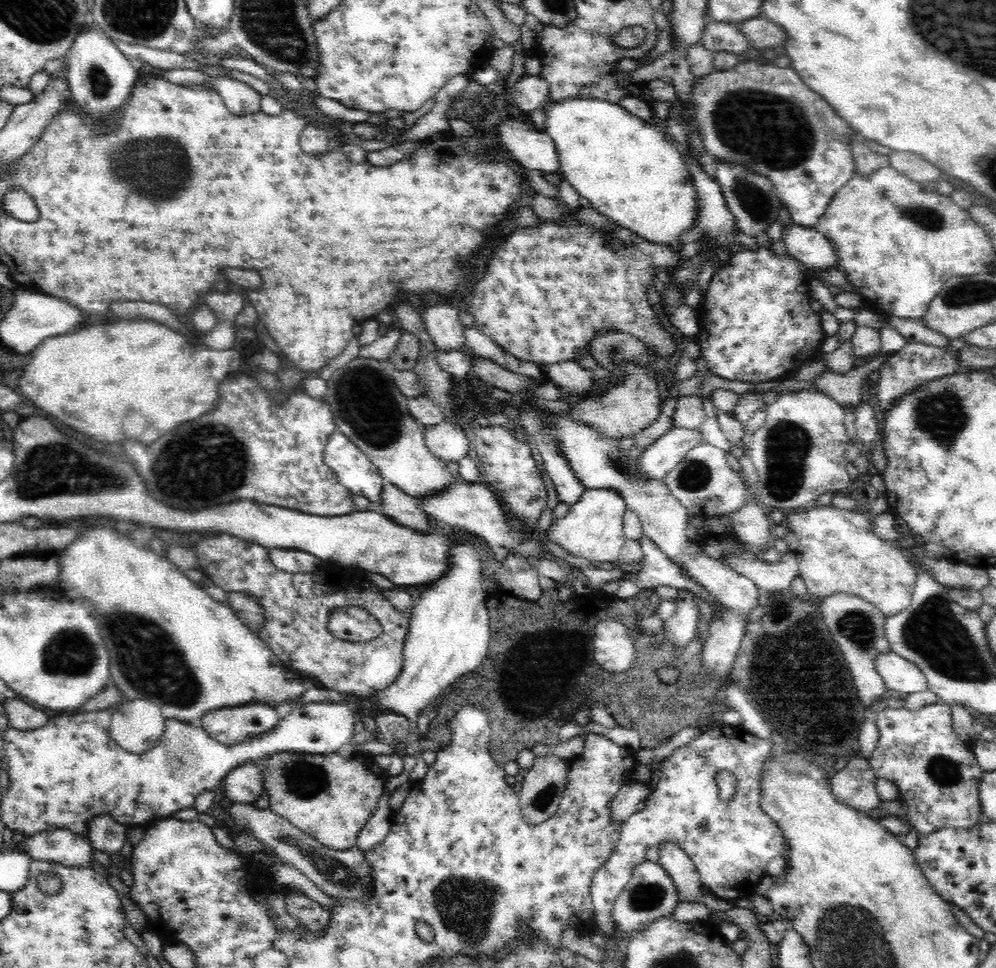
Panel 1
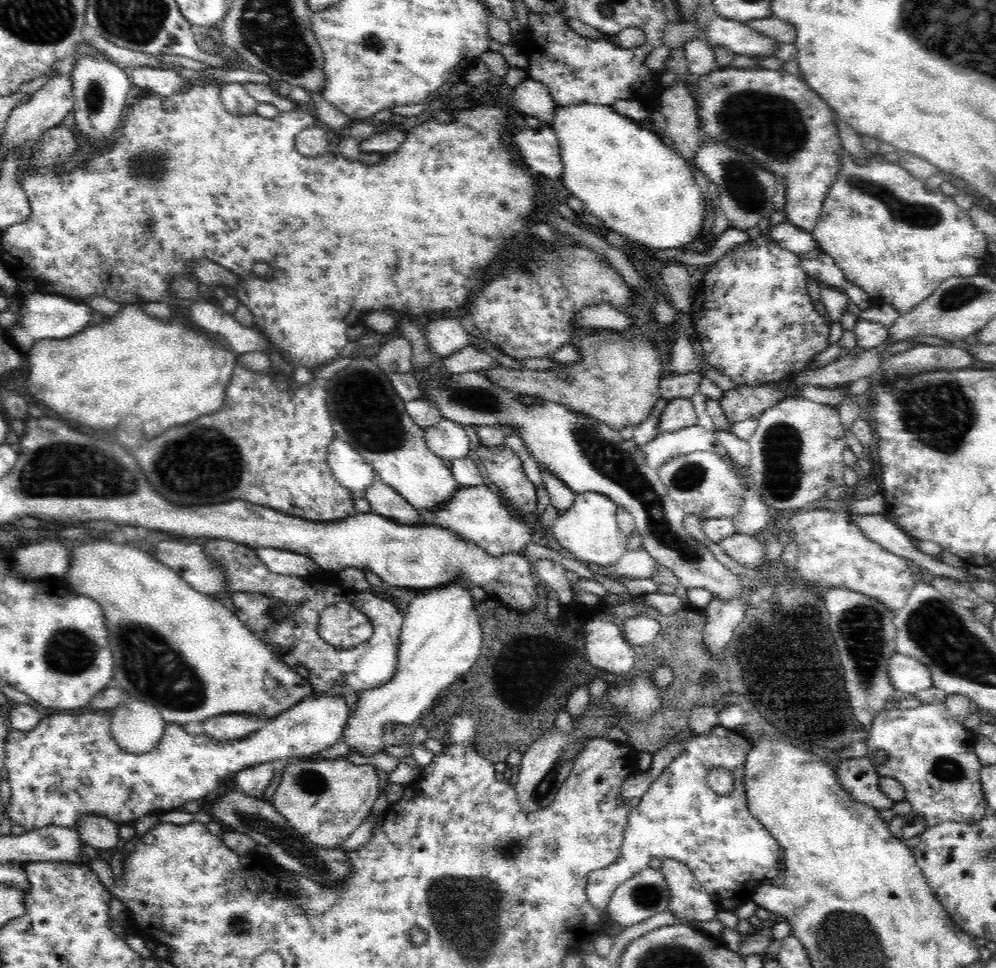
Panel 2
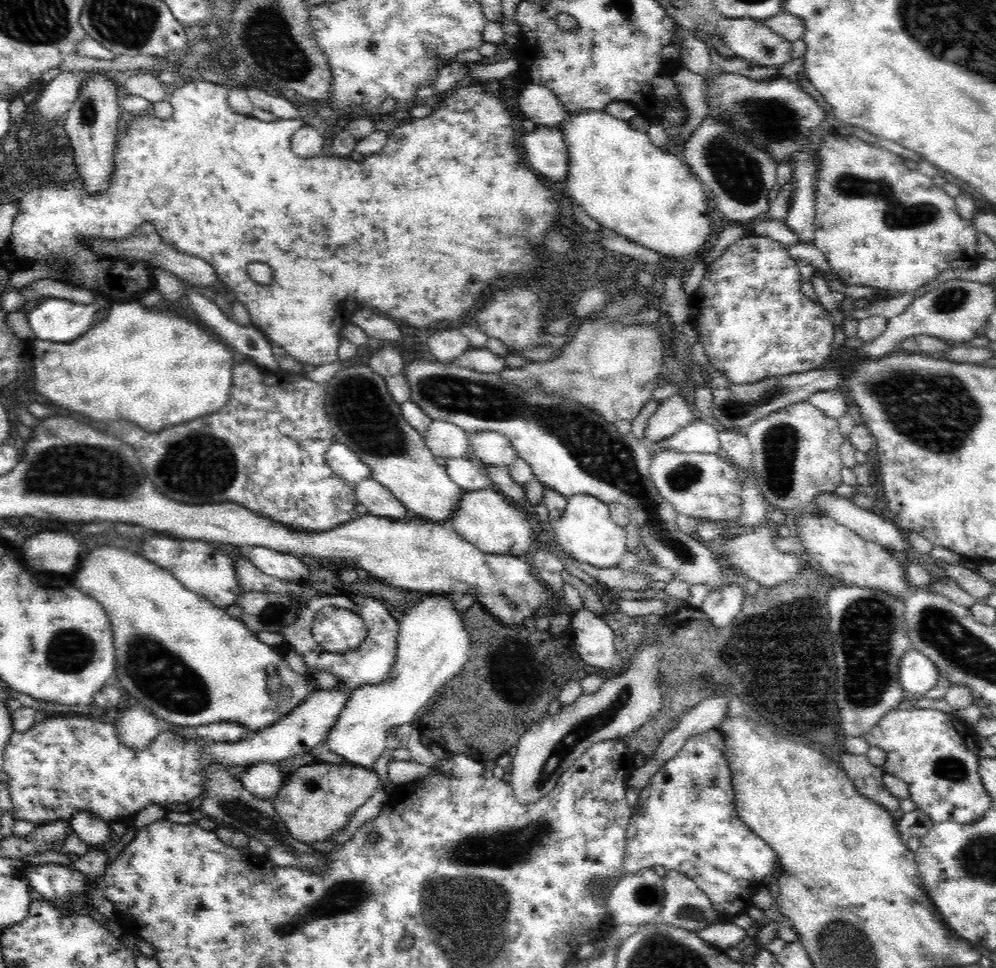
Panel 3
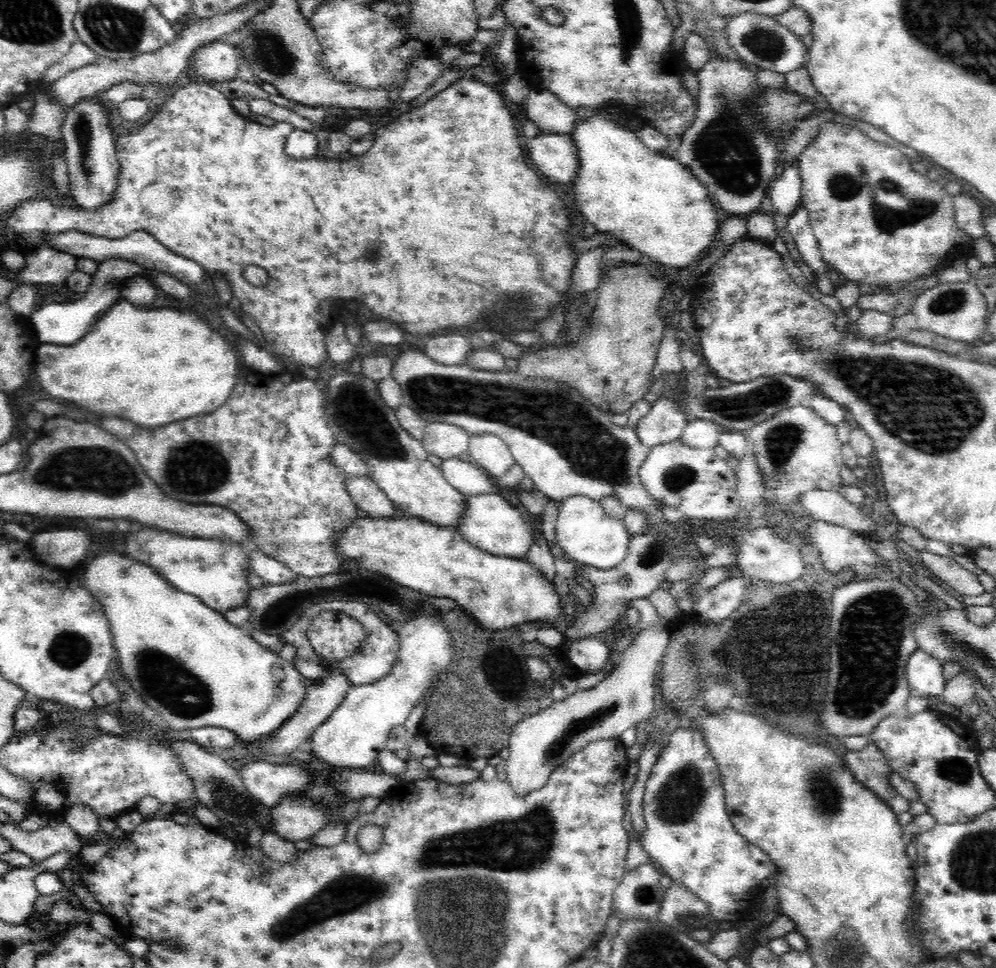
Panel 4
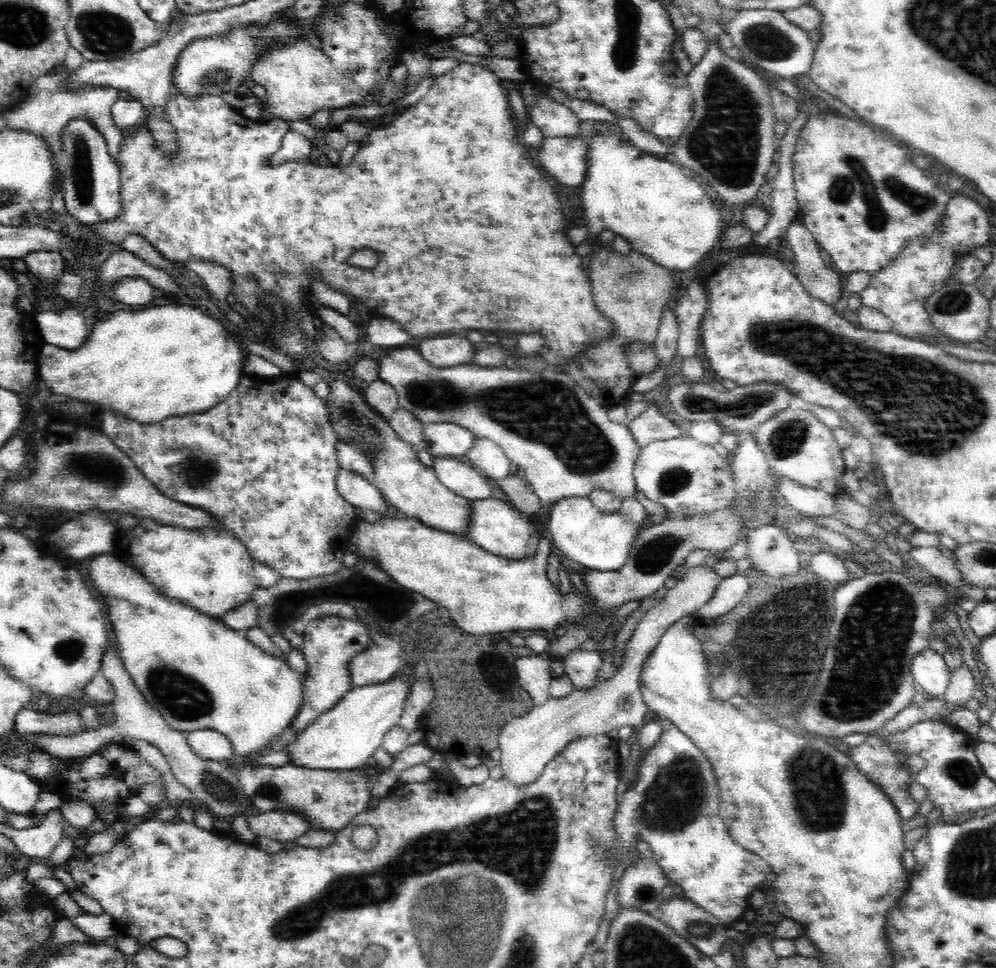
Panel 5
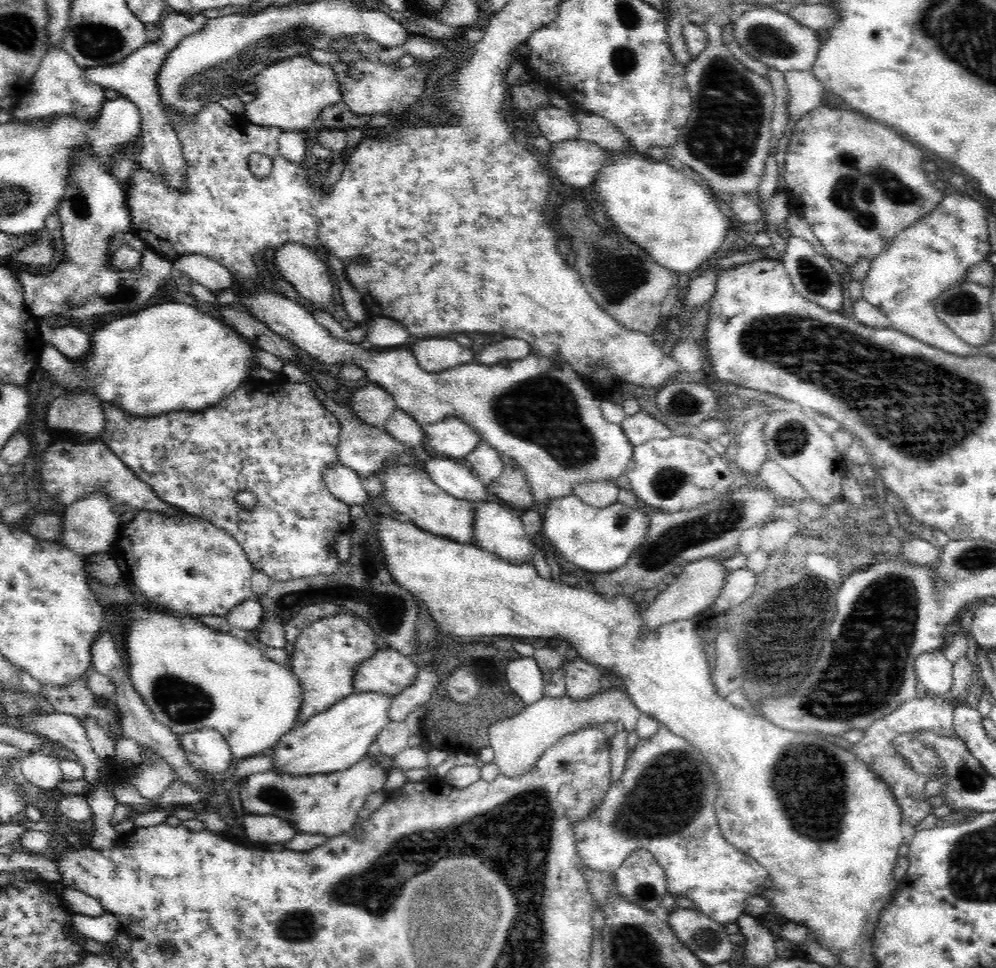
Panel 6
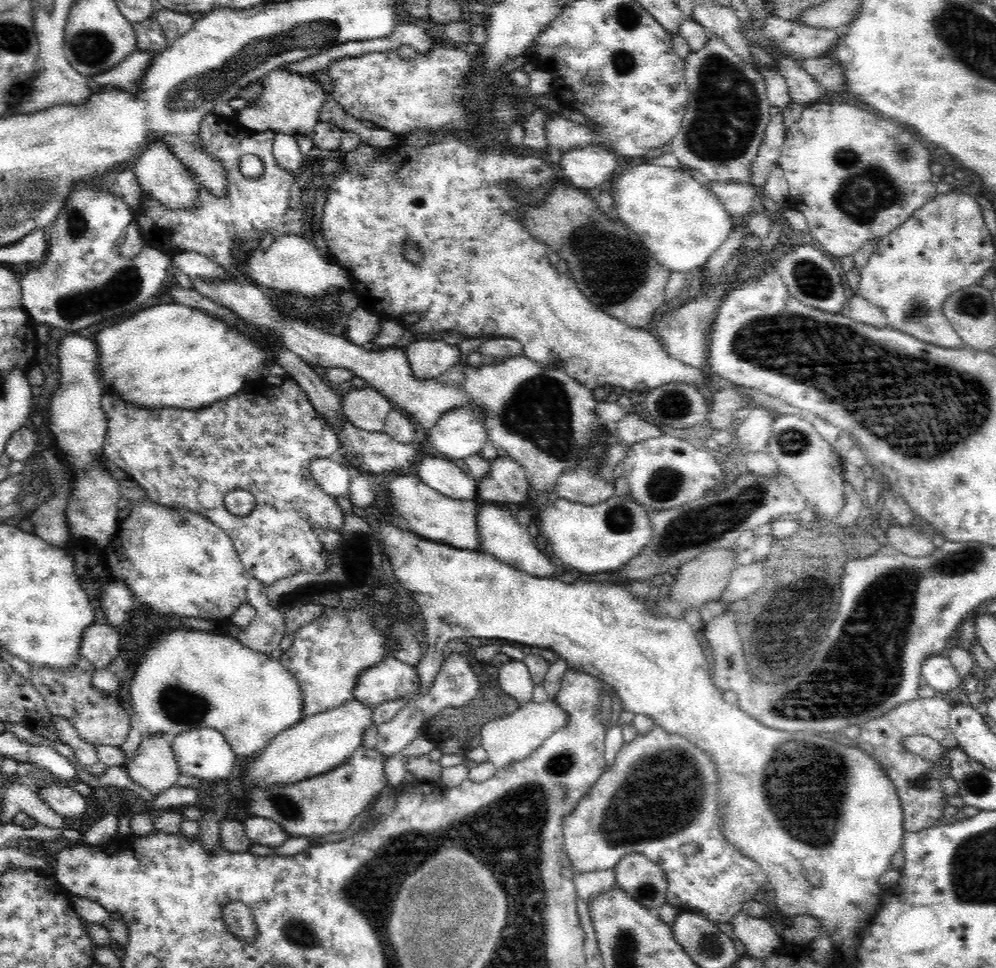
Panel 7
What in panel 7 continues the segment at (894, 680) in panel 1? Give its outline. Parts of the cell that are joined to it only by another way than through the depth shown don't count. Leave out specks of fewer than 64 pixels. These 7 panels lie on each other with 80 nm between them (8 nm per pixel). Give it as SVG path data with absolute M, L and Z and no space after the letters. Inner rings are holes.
M946 653L926 658L921 667L921 675L926 685L932 687L935 692L948 693L965 687L964 679L958 676Z

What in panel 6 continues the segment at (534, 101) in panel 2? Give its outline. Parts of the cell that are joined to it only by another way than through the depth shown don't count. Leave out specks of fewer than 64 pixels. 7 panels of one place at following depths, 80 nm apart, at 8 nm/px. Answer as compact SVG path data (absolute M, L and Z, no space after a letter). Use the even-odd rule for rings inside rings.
M555 105L535 109L534 120L541 134L552 144L576 140L580 134L578 122L573 118L573 113Z

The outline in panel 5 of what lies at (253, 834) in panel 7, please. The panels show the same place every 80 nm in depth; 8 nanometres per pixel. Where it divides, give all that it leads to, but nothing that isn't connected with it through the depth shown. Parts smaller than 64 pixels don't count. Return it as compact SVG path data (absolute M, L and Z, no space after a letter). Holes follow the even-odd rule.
M271 810L246 817L250 830L261 840L277 840L281 843L295 841L310 832L310 819L296 811Z

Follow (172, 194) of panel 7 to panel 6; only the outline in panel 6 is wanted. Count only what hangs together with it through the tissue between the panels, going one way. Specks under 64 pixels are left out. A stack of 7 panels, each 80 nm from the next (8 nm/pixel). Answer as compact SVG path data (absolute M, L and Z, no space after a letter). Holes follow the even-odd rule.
M169 13L162 16L160 20L161 29L163 30L162 38L158 41L150 41L146 46L139 48L129 54L124 60L115 62L111 65L102 65L84 69L86 78L97 85L110 90L111 94L120 93L128 97L138 106L141 112L141 166L153 174L161 174L164 179L164 185L181 189L185 187L186 172L188 166L184 159L183 147L178 139L178 135L170 124L171 119L166 115L162 97L160 97L160 85L158 85L158 74L168 58L168 54L190 34L196 34L204 30L208 24L208 18L202 13Z

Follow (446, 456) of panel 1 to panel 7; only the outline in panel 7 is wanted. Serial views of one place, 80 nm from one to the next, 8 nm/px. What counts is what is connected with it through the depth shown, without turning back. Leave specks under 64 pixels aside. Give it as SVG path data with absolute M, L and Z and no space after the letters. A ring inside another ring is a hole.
M467 406L444 414L432 429L428 429L430 449L451 459L465 459L480 453L487 439L483 417L478 406Z

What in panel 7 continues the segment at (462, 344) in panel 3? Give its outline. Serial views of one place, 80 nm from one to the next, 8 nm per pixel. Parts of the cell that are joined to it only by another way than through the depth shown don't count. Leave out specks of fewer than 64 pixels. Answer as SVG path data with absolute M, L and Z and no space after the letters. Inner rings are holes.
M423 337L404 348L418 378L436 378L460 360L460 348L437 337Z

